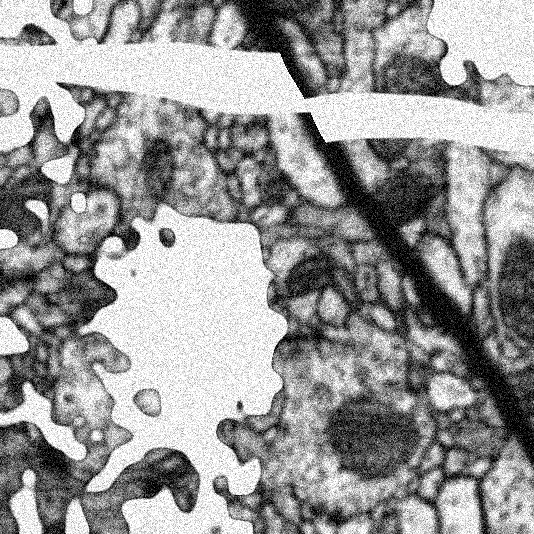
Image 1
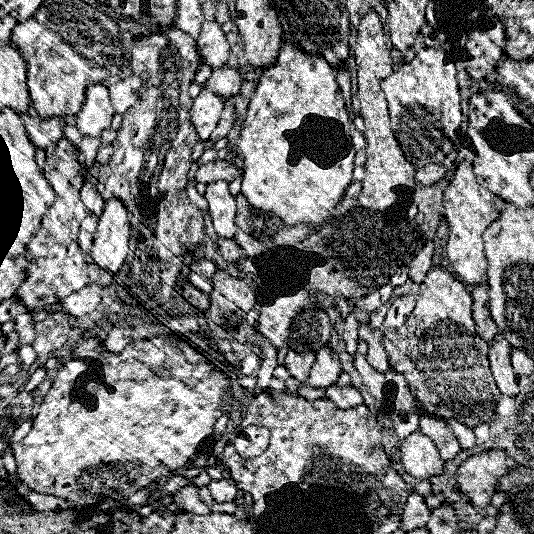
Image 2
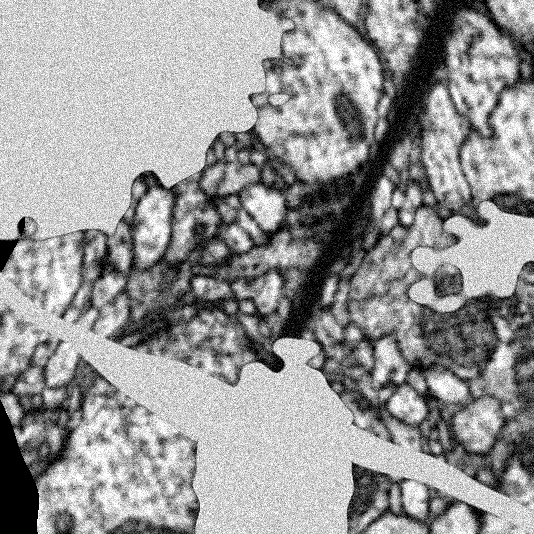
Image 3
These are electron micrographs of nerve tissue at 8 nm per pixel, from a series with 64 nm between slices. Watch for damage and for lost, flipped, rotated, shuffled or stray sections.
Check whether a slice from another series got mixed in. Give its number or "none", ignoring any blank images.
none

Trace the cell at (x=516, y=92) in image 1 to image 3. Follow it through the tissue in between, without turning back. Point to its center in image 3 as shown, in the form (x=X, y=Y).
(x=482, y=58)

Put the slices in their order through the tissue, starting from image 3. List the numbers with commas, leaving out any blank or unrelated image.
3, 2, 1

